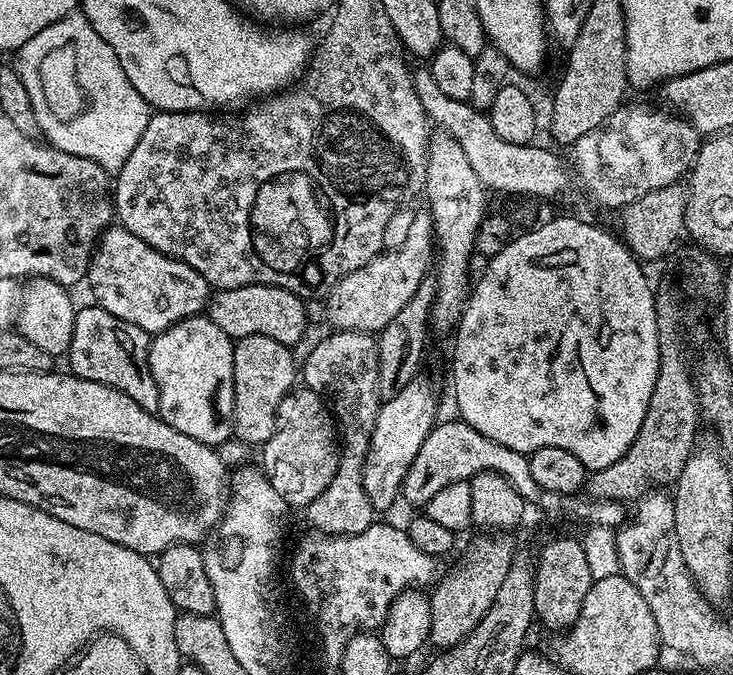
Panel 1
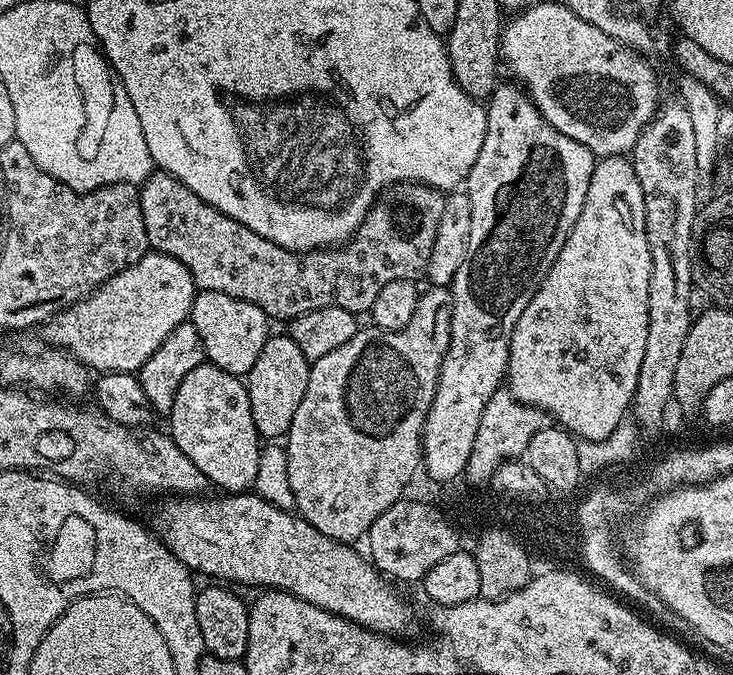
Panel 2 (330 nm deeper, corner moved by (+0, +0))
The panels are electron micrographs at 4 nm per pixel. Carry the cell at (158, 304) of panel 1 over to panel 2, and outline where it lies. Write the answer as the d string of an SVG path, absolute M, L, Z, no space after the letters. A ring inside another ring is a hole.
M197 291L190 322L198 330L198 338L202 338L207 363L241 378L247 377L270 335L270 317L258 306L242 302L242 298L230 298L230 294Z

